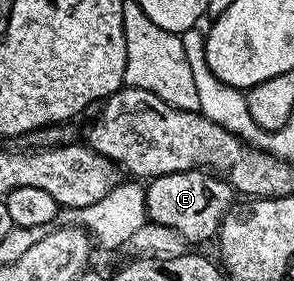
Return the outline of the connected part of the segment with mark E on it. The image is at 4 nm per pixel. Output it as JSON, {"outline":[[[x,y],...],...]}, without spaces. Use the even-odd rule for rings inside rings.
{"outline":[[[202,169],[162,175],[150,180],[145,190],[148,220],[173,229],[188,244],[203,243],[206,239],[214,240],[223,219],[237,199],[237,192],[230,183]]]}

